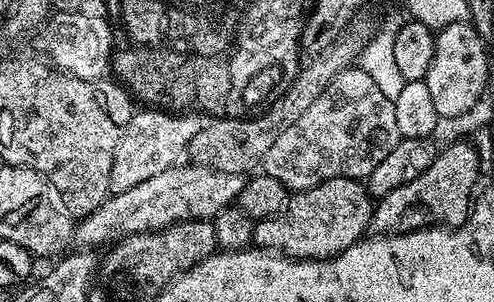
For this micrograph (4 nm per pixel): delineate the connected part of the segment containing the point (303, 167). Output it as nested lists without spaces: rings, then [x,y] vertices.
[[[363,67],[347,68],[337,74],[337,78],[329,82],[328,88],[313,102],[309,110],[277,138],[277,142],[270,147],[262,160],[262,171],[277,178],[277,182],[281,182],[292,193],[317,186],[329,178],[363,180],[370,176],[373,170],[377,170],[381,162],[389,158],[389,154],[401,139],[397,130],[397,118],[393,114],[394,109],[395,101],[381,94],[377,82],[373,82],[373,78],[365,74]]]

